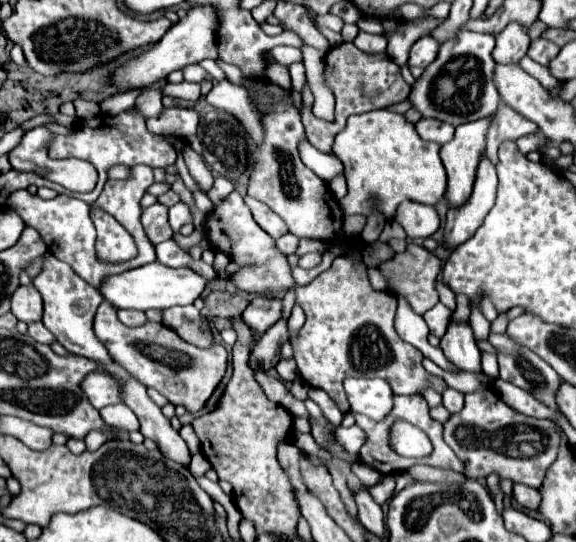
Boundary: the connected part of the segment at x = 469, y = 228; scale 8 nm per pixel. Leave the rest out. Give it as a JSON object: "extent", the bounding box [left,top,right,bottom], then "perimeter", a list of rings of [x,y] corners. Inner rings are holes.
{"extent":[444,152,498,250],"perimeter":[[[484,152],[482,160],[478,164],[470,202],[466,202],[460,208],[448,210],[446,226],[444,226],[444,248],[446,250],[454,250],[460,244],[464,244],[468,238],[474,236],[476,228],[482,226],[482,220],[494,206],[496,188],[498,188],[496,166],[488,160],[488,156]]]}

